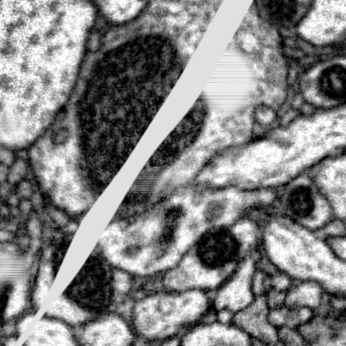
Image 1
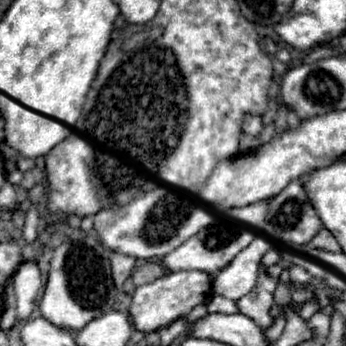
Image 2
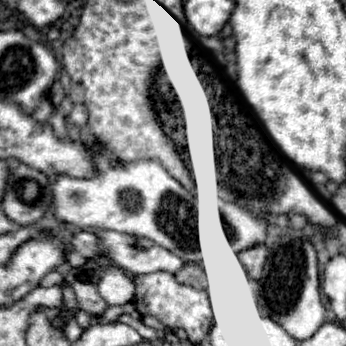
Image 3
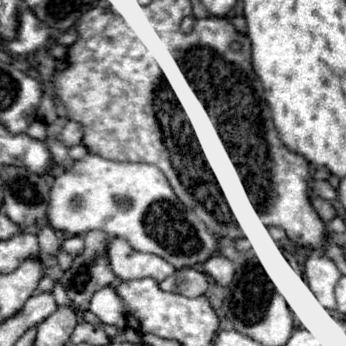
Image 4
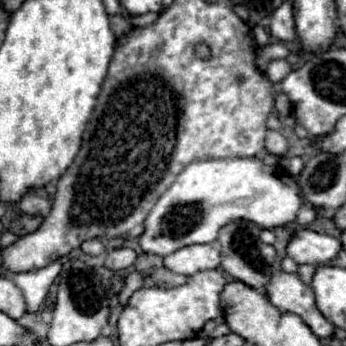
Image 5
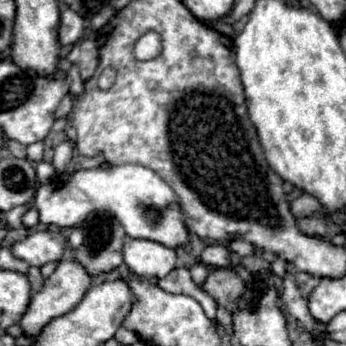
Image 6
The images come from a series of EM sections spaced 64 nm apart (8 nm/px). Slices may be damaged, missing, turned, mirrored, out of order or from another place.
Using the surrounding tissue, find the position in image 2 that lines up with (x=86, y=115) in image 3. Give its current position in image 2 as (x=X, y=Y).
(x=247, y=131)

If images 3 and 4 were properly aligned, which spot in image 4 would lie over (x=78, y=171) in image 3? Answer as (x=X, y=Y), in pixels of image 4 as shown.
(x=79, y=176)

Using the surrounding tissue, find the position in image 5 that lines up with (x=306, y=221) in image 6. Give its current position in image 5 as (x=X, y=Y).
(x=38, y=225)

